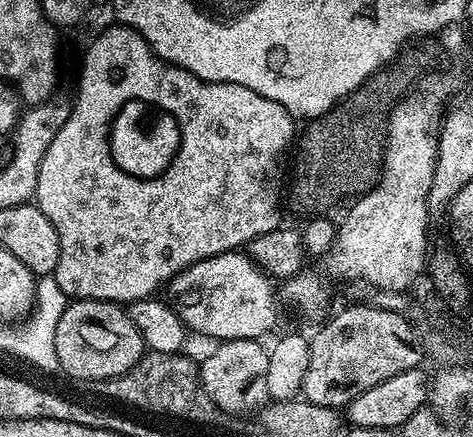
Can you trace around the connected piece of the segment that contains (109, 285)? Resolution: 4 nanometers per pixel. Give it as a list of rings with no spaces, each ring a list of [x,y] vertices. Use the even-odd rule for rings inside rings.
[[[121,22],[115,23],[115,25],[115,28],[106,28],[100,32],[86,48],[86,57],[82,60],[82,73],[78,76],[76,98],[72,100],[72,107],[69,109],[64,126],[60,126],[60,134],[56,134],[56,138],[52,138],[52,146],[48,146],[48,150],[44,154],[44,162],[40,162],[40,178],[36,182],[34,194],[38,209],[44,214],[44,218],[48,218],[48,222],[52,222],[60,242],[60,258],[52,275],[62,293],[67,298],[74,300],[108,300],[112,304],[126,306],[133,300],[153,297],[159,289],[169,284],[170,279],[177,272],[183,272],[191,264],[219,256],[225,252],[241,249],[243,246],[249,245],[252,238],[256,238],[260,234],[268,234],[268,230],[279,227],[278,210],[280,210],[282,202],[277,197],[278,157],[279,152],[282,152],[283,144],[286,144],[287,137],[290,137],[290,121],[287,120],[286,113],[282,112],[277,104],[258,99],[258,96],[254,96],[253,90],[248,90],[248,86],[217,84],[211,80],[201,80],[196,74],[190,72],[190,78],[188,78],[188,104],[190,104],[190,108],[188,108],[188,114],[184,112],[184,122],[182,122],[184,130],[182,130],[178,118],[176,118],[176,122],[172,122],[170,116],[162,126],[160,104],[156,104],[154,100],[128,98],[128,100],[120,102],[120,106],[114,110],[114,114],[110,116],[108,126],[106,126],[106,132],[110,134],[110,162],[98,162],[98,164],[92,162],[92,158],[88,158],[86,140],[80,138],[80,134],[84,130],[80,126],[82,122],[78,122],[80,118],[78,118],[76,110],[88,110],[88,92],[90,92],[90,88],[94,88],[94,74],[106,74],[108,62],[102,62],[102,60],[108,60],[108,54],[112,60],[112,54],[116,52],[116,50],[100,50],[100,48],[108,48],[108,46],[112,48],[112,44],[106,44],[106,42],[114,42],[114,48],[118,46],[116,42],[126,42],[126,56],[150,58],[148,56],[149,42],[135,28],[128,28]],[[114,154],[116,154],[116,170],[124,176],[114,176]]]

